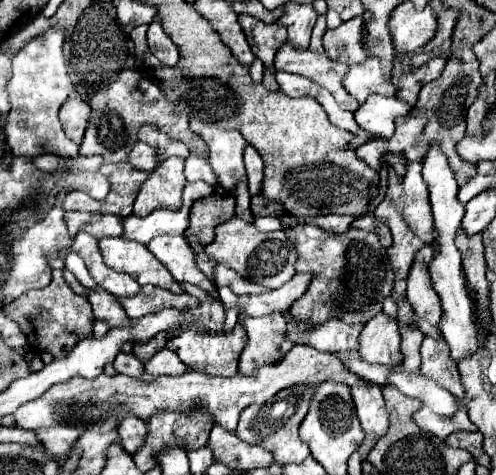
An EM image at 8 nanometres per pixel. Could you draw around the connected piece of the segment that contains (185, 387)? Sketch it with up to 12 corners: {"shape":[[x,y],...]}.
{"shape":[[296,344],[254,376],[72,378],[16,410],[52,458],[124,410],[206,408],[236,430],[296,384],[372,386],[336,354]]}

